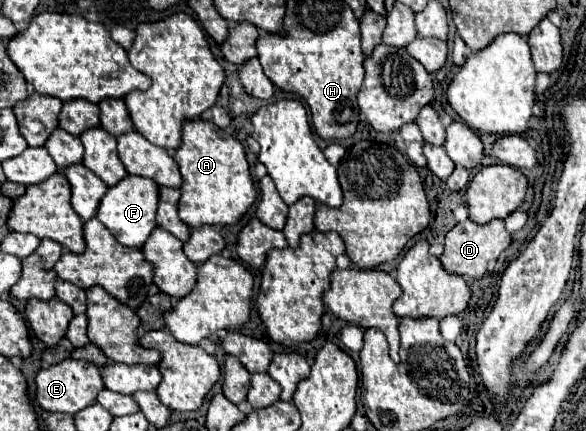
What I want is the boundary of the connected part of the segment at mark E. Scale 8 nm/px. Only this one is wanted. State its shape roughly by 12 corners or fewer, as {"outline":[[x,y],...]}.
{"outline":[[65,359],[39,369],[35,403],[75,415],[103,389],[99,367]]}

